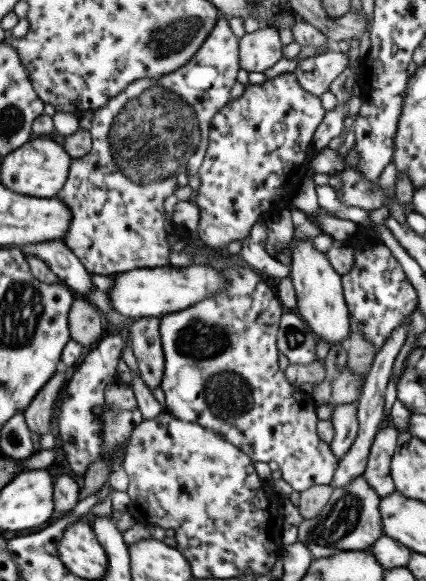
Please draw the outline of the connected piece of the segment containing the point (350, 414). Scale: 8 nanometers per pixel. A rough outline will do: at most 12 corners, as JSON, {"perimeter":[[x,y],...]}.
{"perimeter":[[356,403],[336,404],[330,447],[339,460],[359,428]]}

